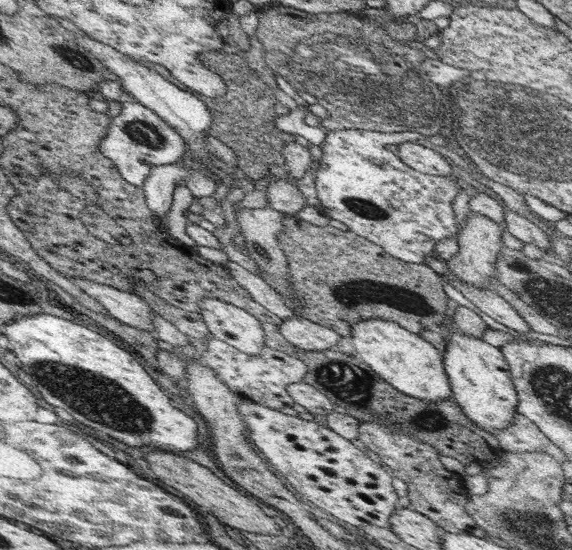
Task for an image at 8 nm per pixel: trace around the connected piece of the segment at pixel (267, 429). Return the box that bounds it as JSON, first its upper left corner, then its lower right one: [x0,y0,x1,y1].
[239,397,398,529]

